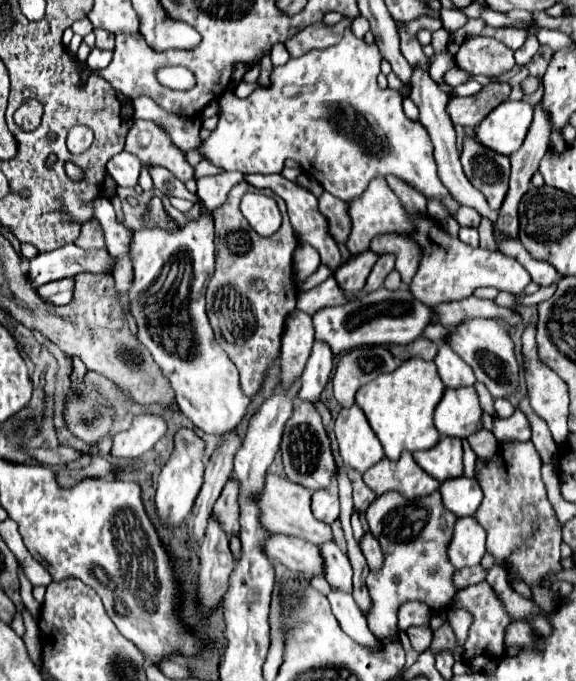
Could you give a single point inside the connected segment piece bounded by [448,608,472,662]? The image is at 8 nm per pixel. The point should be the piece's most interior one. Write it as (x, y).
(459, 619)

